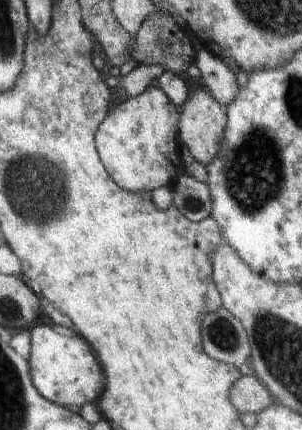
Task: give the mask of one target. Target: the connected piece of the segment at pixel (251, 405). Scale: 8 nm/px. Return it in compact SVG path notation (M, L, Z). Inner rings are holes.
M255 375L242 376L241 380L231 388L231 402L239 412L258 414L269 408L273 401L273 396Z

